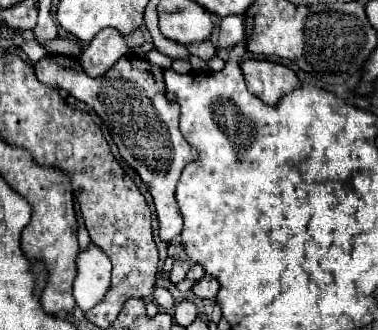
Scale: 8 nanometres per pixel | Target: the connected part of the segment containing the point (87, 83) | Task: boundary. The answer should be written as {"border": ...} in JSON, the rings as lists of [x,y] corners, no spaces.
{"border":[[[49,54],[43,58],[43,62],[35,64],[35,74],[49,88],[65,90],[73,98],[89,104],[99,114],[109,128],[123,162],[131,166],[149,186],[159,220],[159,238],[169,242],[171,238],[179,236],[183,230],[183,218],[175,202],[175,186],[183,166],[197,154],[179,132],[179,106],[165,98],[163,70],[145,58],[131,54],[131,58],[121,58],[105,76],[91,78],[73,58]]]}

